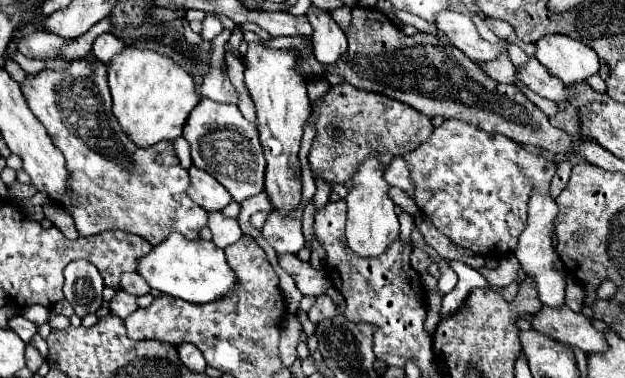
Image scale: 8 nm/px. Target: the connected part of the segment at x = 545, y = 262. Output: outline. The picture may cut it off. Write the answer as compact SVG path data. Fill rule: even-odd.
M534 191L528 203L528 227L520 235L518 247L514 255L518 257L524 273L534 279L538 289L538 299L546 307L564 307L564 291L566 291L566 275L558 271L558 253L554 247L554 221L560 213L560 207L556 199L550 193L538 193Z

